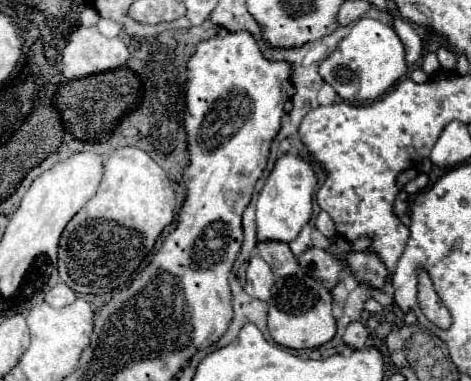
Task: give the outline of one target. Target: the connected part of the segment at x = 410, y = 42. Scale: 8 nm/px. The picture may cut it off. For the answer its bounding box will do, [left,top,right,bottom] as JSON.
[394,17,422,63]

